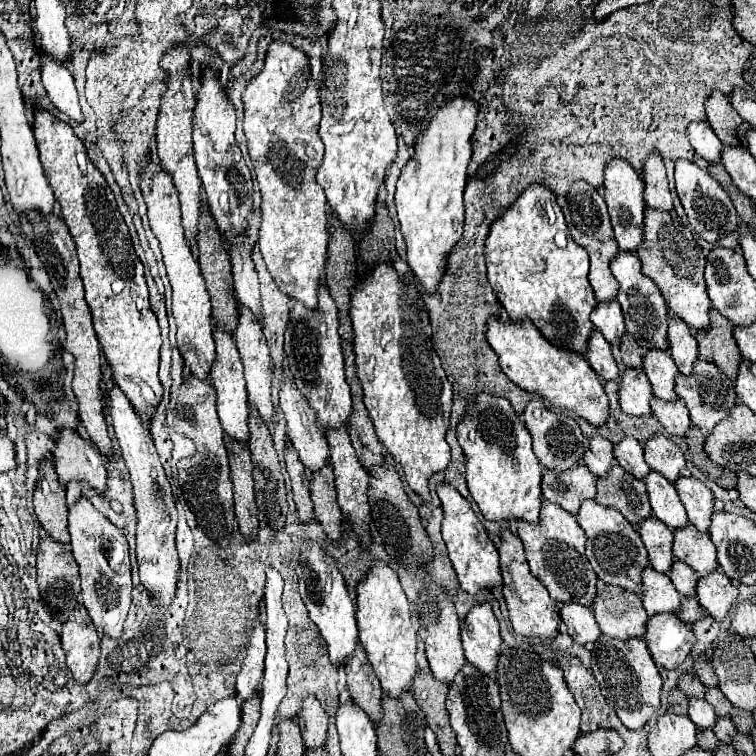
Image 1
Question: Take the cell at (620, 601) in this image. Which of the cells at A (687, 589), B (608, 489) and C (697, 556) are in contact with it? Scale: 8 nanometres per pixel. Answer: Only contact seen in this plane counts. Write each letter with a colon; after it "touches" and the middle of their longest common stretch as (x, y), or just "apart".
A: apart
B: apart
C: apart

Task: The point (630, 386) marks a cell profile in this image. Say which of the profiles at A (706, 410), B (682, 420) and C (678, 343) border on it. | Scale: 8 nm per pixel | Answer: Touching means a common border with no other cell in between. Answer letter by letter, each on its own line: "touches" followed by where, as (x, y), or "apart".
A: apart
B: touches (650, 405)
C: apart

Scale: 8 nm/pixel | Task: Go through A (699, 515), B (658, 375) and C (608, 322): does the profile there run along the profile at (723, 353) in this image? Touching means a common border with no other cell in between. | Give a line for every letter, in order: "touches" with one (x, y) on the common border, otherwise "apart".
A: apart
B: apart
C: apart

